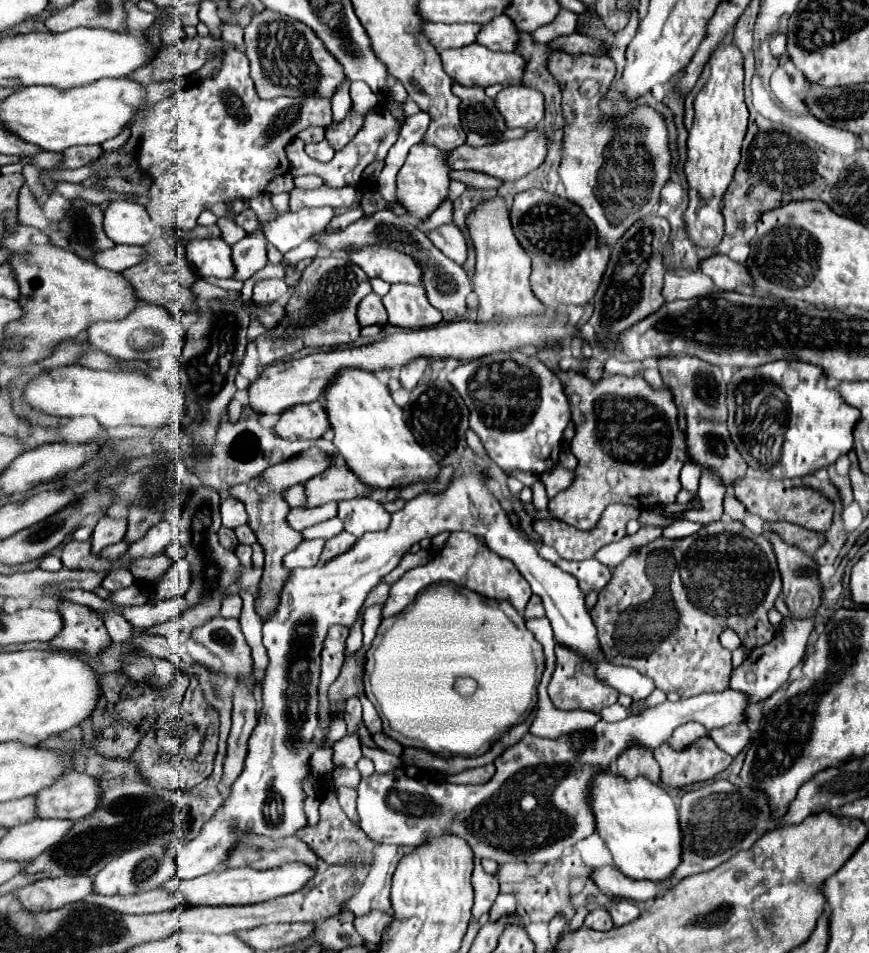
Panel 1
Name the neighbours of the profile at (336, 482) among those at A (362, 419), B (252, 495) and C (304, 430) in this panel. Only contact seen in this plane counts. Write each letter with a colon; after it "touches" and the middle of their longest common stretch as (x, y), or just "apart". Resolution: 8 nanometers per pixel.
A: touches (360, 479)
B: touches (319, 473)
C: apart

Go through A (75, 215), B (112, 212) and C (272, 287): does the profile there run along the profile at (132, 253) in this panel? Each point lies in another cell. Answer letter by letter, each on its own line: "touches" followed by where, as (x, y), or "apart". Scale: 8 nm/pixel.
A: touches (100, 250)
B: touches (129, 244)
C: apart

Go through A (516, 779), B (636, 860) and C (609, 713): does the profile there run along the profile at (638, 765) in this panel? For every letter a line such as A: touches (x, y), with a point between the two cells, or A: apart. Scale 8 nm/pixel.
A: touches (628, 748)
B: touches (635, 777)
C: apart

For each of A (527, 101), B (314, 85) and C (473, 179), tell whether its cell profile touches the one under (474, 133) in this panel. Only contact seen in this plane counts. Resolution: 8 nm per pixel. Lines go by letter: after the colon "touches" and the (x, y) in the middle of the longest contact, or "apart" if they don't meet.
A: touches (500, 113)
B: apart
C: apart

